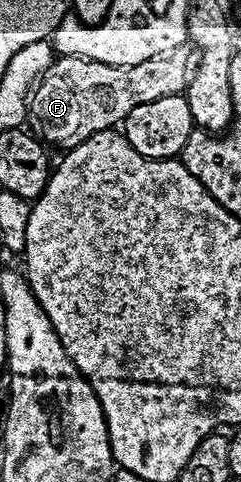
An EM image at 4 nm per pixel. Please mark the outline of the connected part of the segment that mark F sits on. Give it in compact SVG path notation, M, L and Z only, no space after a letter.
M176 52L165 54L163 57L152 57L138 65L108 65L82 57L58 56L47 67L47 71L41 74L30 98L29 111L27 114L27 125L30 130L42 142L53 145L79 145L89 136L97 132L112 130L120 126L127 115L135 107L143 103L155 103L155 99L163 99L175 92L173 85L180 86L183 81L183 74L186 72L185 61Z

